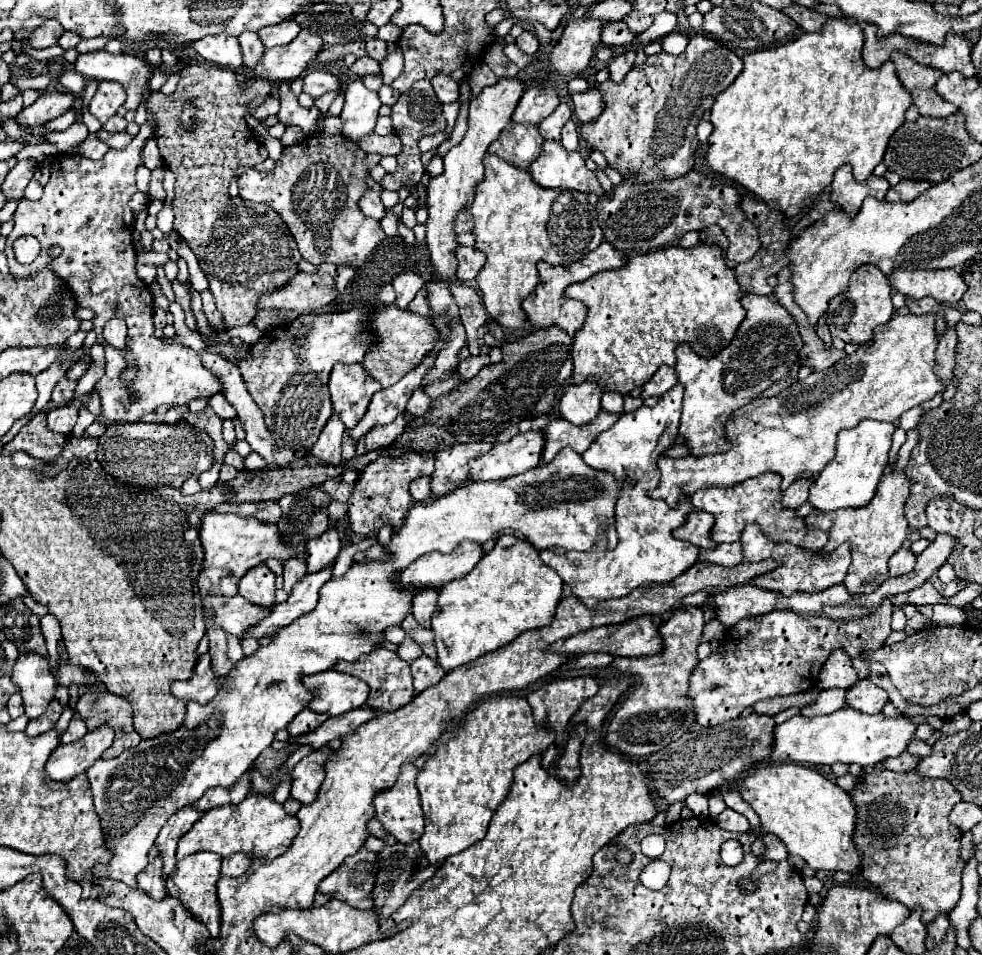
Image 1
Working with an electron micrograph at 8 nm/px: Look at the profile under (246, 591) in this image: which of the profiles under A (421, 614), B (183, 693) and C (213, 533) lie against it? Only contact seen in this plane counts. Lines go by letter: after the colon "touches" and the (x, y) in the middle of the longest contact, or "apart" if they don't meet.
A: apart
B: apart
C: touches (246, 572)

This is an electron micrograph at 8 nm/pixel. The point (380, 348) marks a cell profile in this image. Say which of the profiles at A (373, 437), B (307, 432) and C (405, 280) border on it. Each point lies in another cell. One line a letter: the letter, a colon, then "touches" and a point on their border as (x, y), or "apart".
A: apart
B: touches (373, 333)
C: touches (399, 307)

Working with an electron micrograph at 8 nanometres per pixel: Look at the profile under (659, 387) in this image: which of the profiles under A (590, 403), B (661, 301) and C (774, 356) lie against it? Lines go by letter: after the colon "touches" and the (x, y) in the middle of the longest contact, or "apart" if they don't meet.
A: apart
B: touches (656, 371)
C: touches (676, 373)

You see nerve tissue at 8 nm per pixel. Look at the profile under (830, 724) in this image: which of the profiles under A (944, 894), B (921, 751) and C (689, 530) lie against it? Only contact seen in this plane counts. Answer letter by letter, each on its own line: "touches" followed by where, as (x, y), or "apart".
A: touches (872, 765)
B: touches (908, 744)
C: apart

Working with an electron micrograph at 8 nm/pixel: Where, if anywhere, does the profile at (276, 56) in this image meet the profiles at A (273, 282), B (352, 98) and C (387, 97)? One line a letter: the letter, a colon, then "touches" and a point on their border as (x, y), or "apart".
A: touches (262, 78)
B: apart
C: apart

